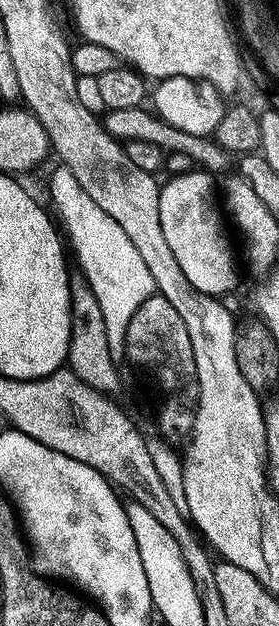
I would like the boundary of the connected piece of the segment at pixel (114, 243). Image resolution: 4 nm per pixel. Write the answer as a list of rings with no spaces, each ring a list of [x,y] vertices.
[[[57,167],[50,175],[49,197],[53,200],[52,212],[59,218],[60,228],[71,246],[72,256],[73,253],[77,256],[76,268],[87,279],[91,291],[95,291],[95,299],[99,299],[111,355],[114,359],[124,358],[127,323],[131,323],[131,315],[139,311],[139,303],[146,301],[155,292],[151,271],[147,271],[147,263],[143,263],[143,258],[139,256],[139,251],[135,251],[131,239],[123,235],[123,227],[119,227],[119,223],[115,223],[115,219],[107,215],[107,211],[98,207],[91,195],[83,191],[83,187],[79,187],[71,171]]]

